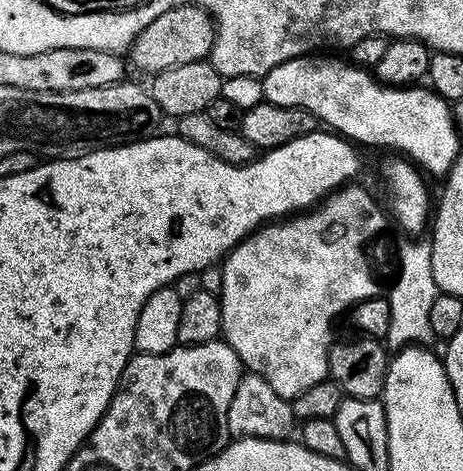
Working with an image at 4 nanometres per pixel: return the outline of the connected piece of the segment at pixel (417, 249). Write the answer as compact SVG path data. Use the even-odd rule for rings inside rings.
M413 239L410 245L401 249L401 270L397 273L397 282L393 290L387 293L391 307L391 327L384 340L390 350L396 351L411 345L429 347L435 338L431 331L431 303L438 295L435 275L431 275L431 244L428 240Z

